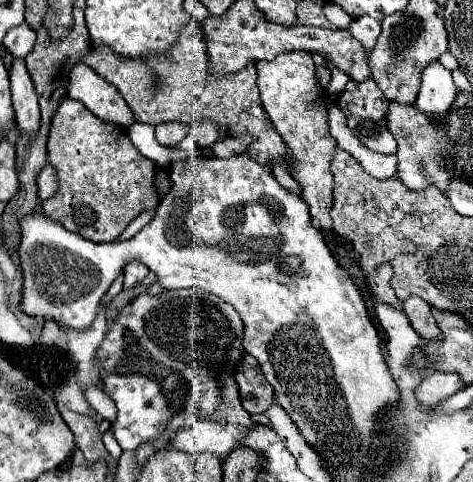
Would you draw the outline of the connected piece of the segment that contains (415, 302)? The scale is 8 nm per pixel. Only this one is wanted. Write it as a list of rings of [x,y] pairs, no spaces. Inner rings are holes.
[[[410,296],[408,300],[404,300],[404,312],[406,312],[412,328],[422,338],[440,338],[440,330],[430,312],[430,304],[424,302],[420,296]]]

